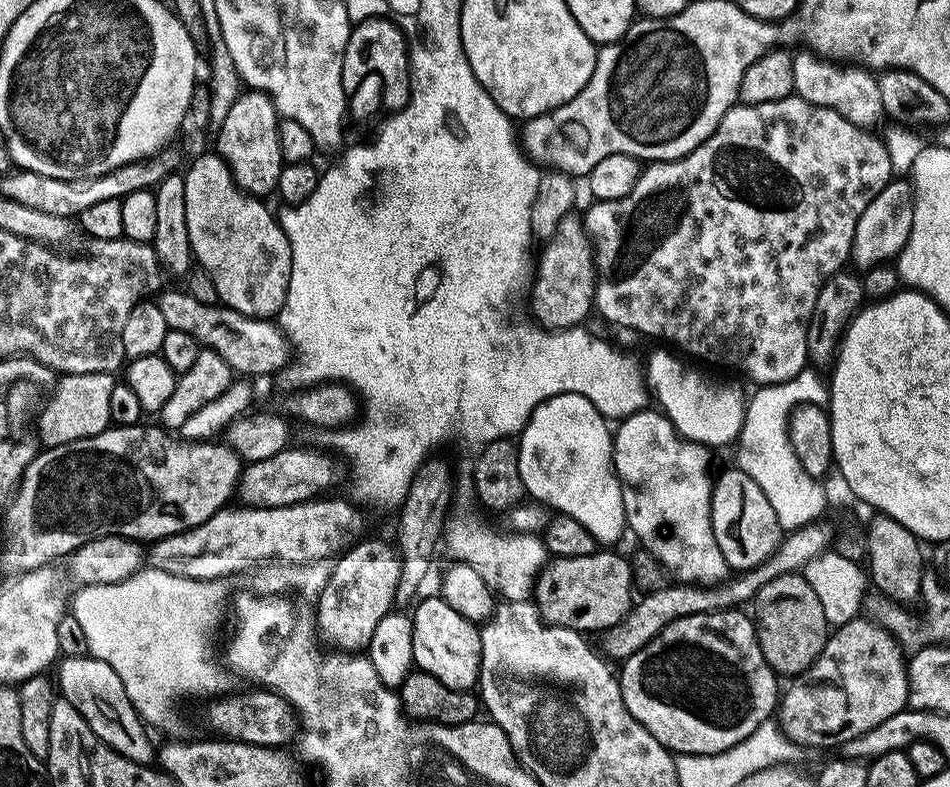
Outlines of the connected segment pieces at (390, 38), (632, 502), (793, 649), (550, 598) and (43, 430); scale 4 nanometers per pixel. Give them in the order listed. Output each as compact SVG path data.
M387 18L359 21L346 42L342 58L342 86L351 94L367 76L379 81L383 89L383 107L399 110L407 106L412 93L412 69L408 66L408 37Z
M645 410L624 417L612 438L612 457L622 484L627 531L633 532L640 539L639 547L659 560L677 581L685 584L719 584L721 580L728 579L730 569L726 558L722 558L722 550L718 550L718 538L714 538L712 529L714 476L708 473L709 449L684 439L662 411L652 411Z
M788 573L762 586L752 601L752 617L759 644L775 671L784 674L805 673L824 653L830 625L814 591L801 573Z
M598 550L593 556L582 558L566 558L561 556L553 559L540 574L534 589L534 603L540 609L541 616L549 624L557 624L563 628L572 628L578 633L603 633L622 622L632 611L634 605L634 579L632 566L627 555L619 556L616 550Z
M81 370L81 372L73 376L61 375L51 398L40 409L38 435L41 445L44 448L53 448L70 442L78 442L82 438L94 438L106 431L112 424L110 418L110 390L114 390L117 382L117 377L112 377L108 370Z

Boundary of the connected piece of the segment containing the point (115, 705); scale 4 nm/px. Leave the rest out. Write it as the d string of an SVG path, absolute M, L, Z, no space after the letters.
M91 654L65 656L59 661L55 672L59 695L66 702L70 702L70 706L74 706L74 710L78 710L82 718L86 718L90 730L94 730L94 734L102 743L139 764L153 763L154 744L152 748L152 740L147 732L149 729L145 721L136 713L136 707L130 702L126 694L126 686L122 686L122 678L114 674L109 664Z

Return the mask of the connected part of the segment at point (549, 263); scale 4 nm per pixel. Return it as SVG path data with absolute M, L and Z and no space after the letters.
M569 214L562 218L555 235L543 248L540 269L532 284L535 323L545 330L563 330L583 325L594 308L598 269L594 261L594 246L582 227L581 217Z

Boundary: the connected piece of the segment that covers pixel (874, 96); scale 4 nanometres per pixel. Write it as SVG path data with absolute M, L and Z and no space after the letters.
M812 50L796 52L792 57L794 62L794 92L806 102L817 104L823 108L834 110L842 114L850 122L860 128L875 129L880 116L885 115L882 106L882 94L878 91L878 82L867 67L843 68L843 63L833 62L828 58L821 58Z

